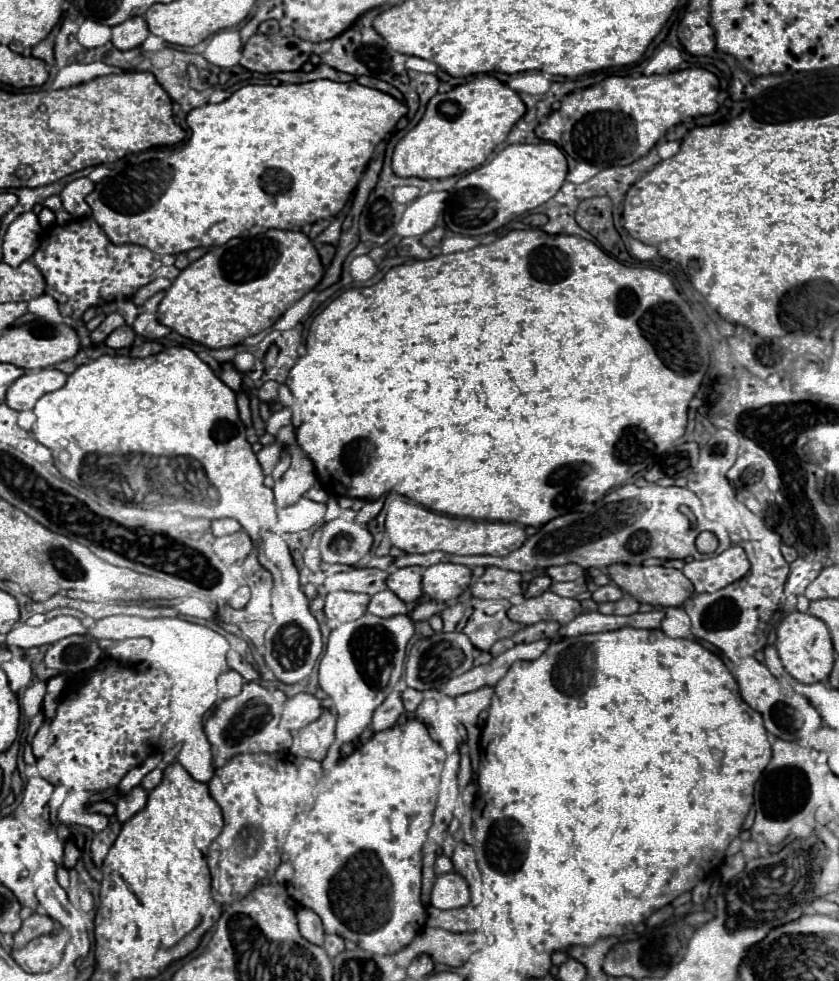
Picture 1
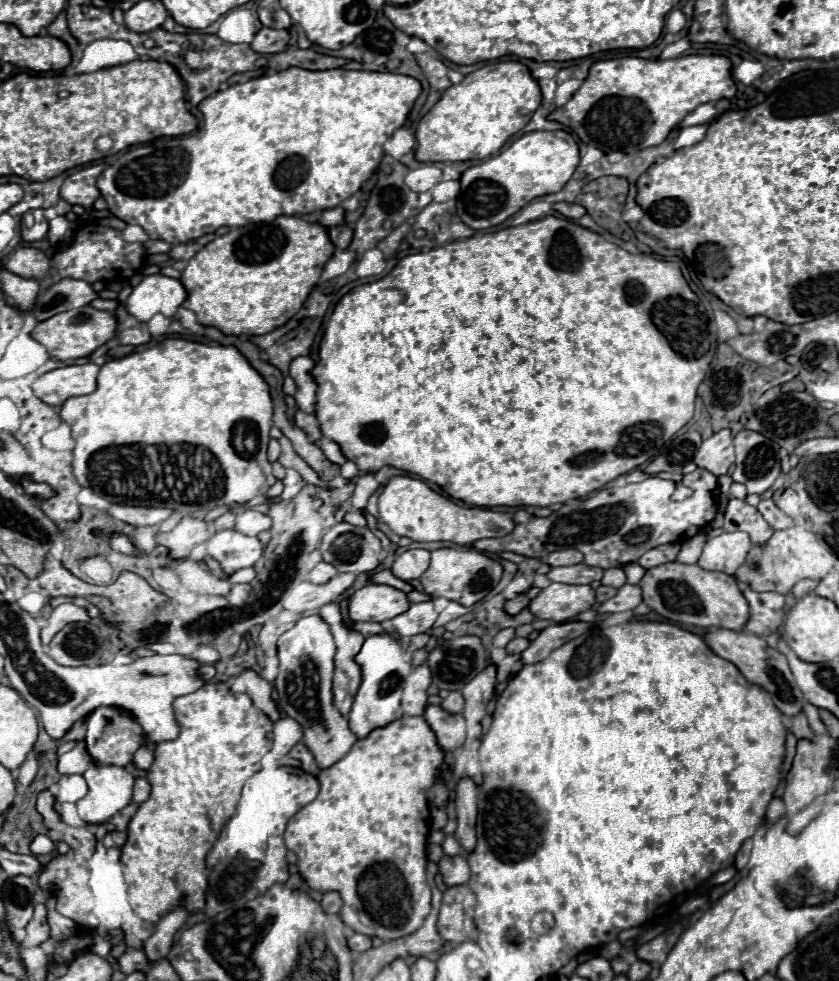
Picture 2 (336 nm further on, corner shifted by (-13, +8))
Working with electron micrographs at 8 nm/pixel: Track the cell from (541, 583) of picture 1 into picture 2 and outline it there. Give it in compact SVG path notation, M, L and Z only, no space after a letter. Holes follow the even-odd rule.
M531 588L531 590L527 590L527 592L523 592L523 594L519 594L517 598L513 598L513 600L507 600L507 604L505 604L505 610L509 612L509 614L517 614L517 612L521 612L529 602L531 602L531 598L537 594L539 590L537 588Z

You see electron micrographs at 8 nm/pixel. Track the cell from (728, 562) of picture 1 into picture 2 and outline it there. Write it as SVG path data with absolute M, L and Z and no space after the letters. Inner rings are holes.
M723 532L707 540L697 564L703 570L719 570L733 576L737 568L745 564L749 550L751 540L747 532Z

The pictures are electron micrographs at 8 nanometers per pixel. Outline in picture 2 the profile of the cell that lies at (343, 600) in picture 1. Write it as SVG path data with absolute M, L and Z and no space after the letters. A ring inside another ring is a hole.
M367 584L349 598L349 618L353 622L383 622L407 608L405 592L387 584Z

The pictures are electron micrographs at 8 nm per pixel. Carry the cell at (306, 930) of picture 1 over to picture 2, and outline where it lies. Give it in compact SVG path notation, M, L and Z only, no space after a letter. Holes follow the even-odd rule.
M327 892L323 894L323 900L321 900L321 908L327 912L327 914L339 914L341 910L341 896L337 892Z

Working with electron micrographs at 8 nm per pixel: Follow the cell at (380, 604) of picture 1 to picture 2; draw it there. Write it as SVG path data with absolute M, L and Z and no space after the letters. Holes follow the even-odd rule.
M427 600L427 602L411 604L407 612L395 616L391 620L391 628L401 638L409 638L409 636L427 632L435 624L435 620L437 620L437 612L433 608L433 600Z

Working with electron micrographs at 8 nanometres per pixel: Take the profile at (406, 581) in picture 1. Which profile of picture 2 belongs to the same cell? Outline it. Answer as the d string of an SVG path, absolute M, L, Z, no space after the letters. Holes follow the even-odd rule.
M405 550L403 554L399 554L391 566L391 572L409 582L415 578L421 578L421 574L429 568L429 552L427 550Z

